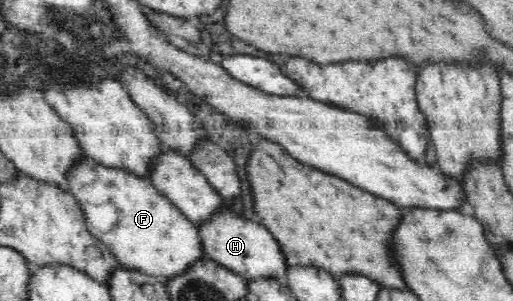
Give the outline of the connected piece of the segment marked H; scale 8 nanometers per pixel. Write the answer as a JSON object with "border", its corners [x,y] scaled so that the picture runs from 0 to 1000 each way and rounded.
{"border":[[[450,678],[435,688],[431,701],[419,701],[419,714],[413,714],[404,741],[390,744],[386,761],[400,854],[419,864],[480,930],[505,917],[558,930],[563,880],[558,874],[538,794],[530,787],[520,754],[489,741],[474,714],[466,714]]]}

